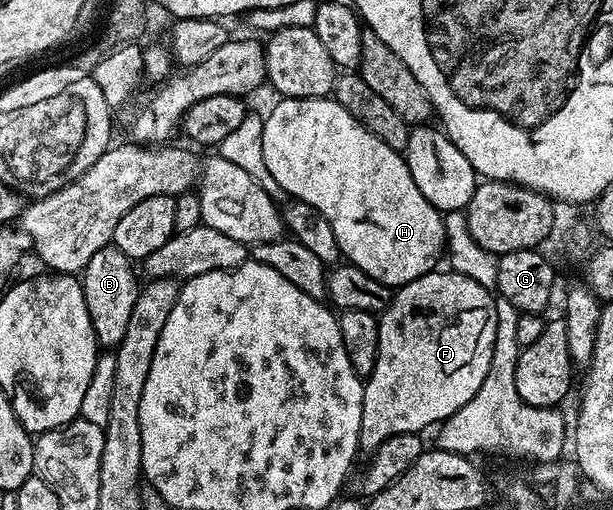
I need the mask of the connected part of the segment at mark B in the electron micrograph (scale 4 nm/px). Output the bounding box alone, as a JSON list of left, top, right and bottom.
[80,246,140,349]

